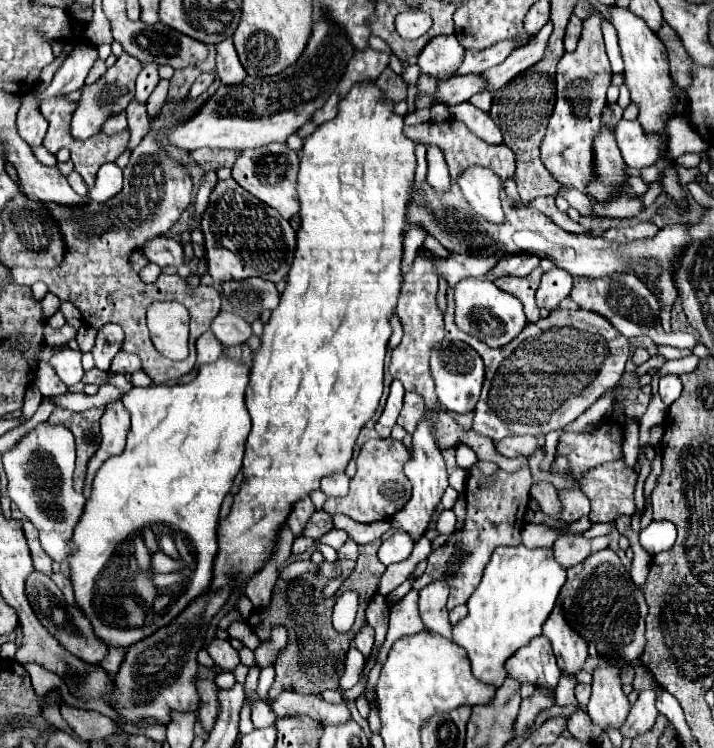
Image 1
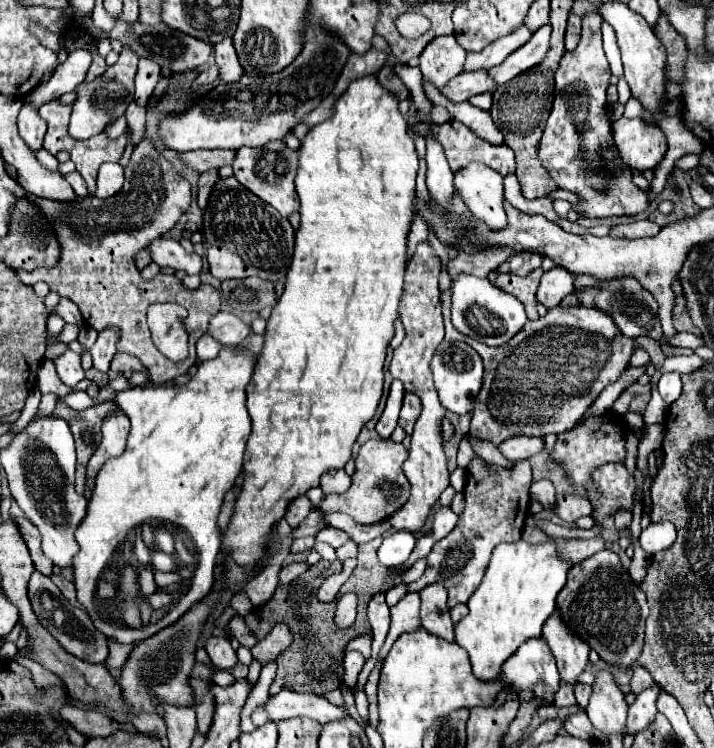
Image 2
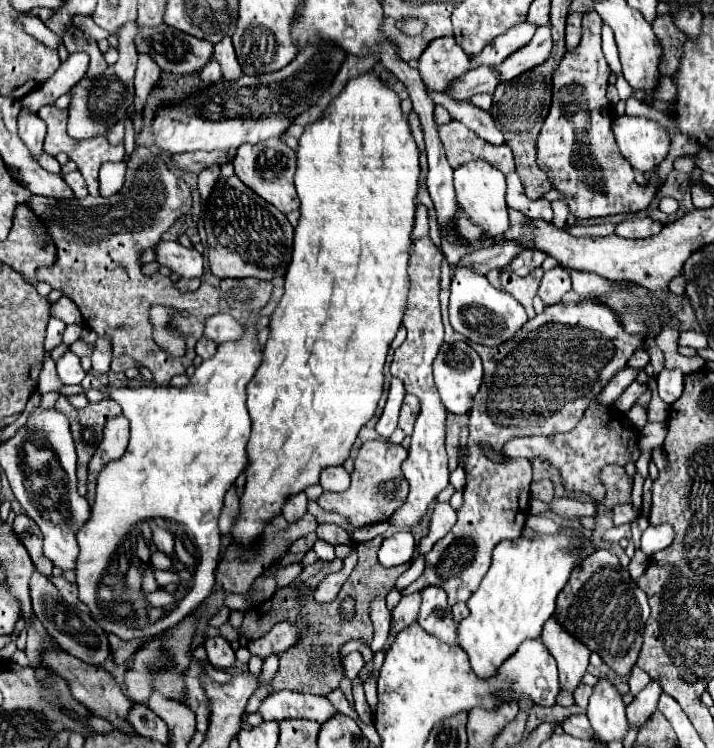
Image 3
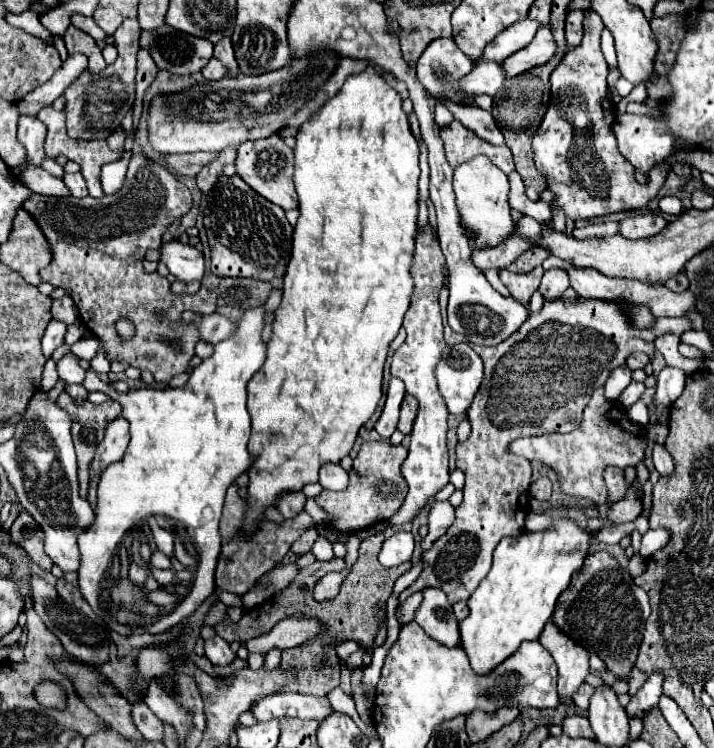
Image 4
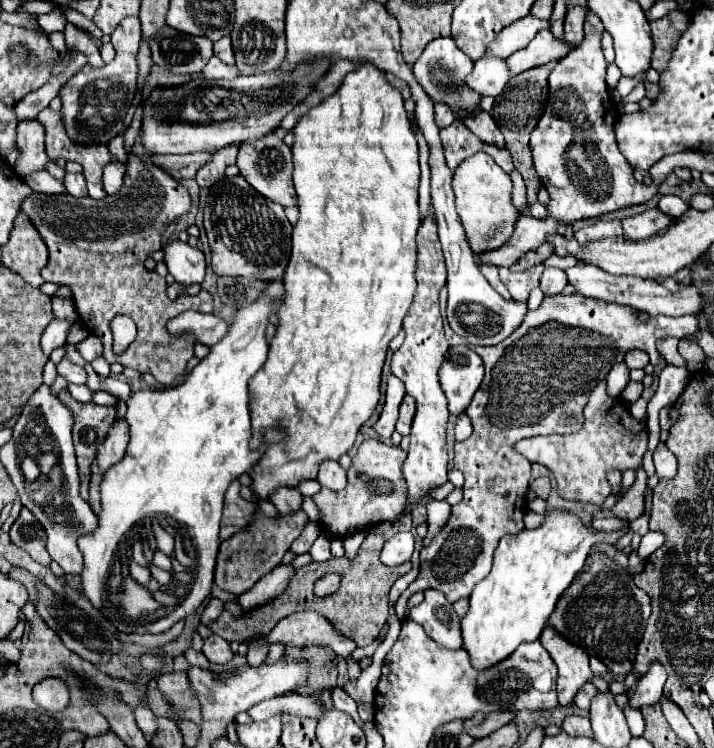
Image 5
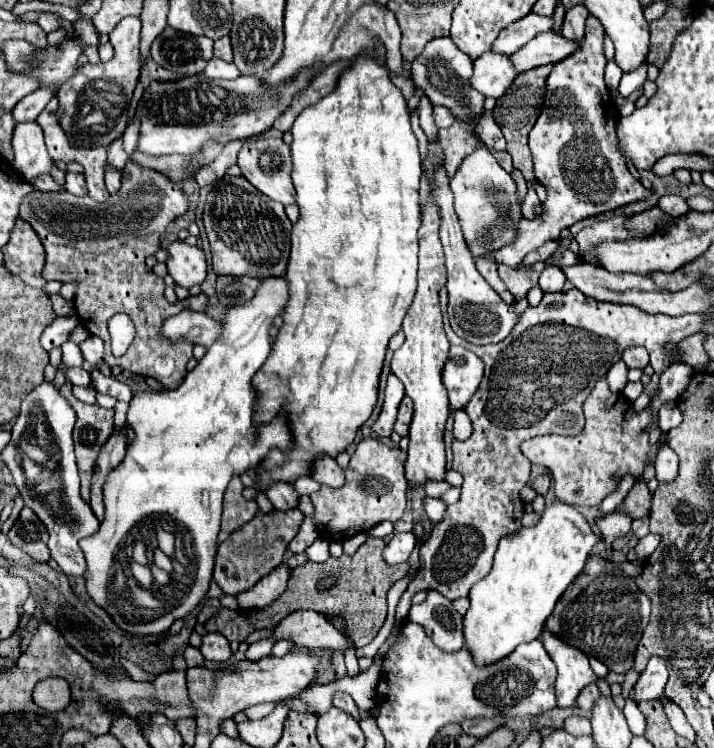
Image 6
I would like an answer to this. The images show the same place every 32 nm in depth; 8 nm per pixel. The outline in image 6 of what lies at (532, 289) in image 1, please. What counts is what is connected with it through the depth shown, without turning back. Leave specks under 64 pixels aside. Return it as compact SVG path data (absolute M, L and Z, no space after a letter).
M544 262L528 266L528 268L508 268L504 264L498 266L502 282L506 284L506 288L512 292L512 296L516 300L526 298L528 290L538 284L538 278L540 278L542 270L544 270Z

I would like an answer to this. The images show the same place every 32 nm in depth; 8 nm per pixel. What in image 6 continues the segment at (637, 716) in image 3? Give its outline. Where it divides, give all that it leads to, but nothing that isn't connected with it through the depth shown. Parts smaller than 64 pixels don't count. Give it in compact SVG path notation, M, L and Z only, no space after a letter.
M652 656L652 660L648 662L648 668L640 674L640 678L634 686L632 700L636 704L658 700L664 694L666 680L668 680L668 670L666 670L664 660L660 660L658 656Z

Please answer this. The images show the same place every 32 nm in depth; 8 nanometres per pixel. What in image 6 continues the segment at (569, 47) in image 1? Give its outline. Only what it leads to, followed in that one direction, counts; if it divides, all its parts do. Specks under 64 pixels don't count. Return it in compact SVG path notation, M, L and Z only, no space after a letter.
M574 6L570 10L566 10L564 16L564 26L562 26L562 36L566 40L584 40L584 24L588 18L588 10L586 6Z

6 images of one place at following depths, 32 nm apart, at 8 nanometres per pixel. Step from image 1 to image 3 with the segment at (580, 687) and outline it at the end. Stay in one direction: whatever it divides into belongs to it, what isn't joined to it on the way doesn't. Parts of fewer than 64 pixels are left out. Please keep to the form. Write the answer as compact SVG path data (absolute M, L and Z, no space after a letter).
M580 684L580 686L574 690L574 700L576 700L576 704L578 704L582 710L586 710L590 694L592 694L592 686L588 686L588 684Z

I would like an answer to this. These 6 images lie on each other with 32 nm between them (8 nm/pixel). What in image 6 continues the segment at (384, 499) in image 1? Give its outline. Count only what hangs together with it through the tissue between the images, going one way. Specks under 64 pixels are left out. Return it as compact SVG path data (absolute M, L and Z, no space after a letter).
M366 438L358 444L352 454L350 466L344 470L346 484L344 488L328 488L322 486L316 494L312 494L312 502L316 508L314 524L322 538L328 540L346 540L358 532L368 532L378 522L390 520L396 522L402 518L406 508L406 490L408 482L404 478L404 460L406 452L400 448L384 446L380 440Z

